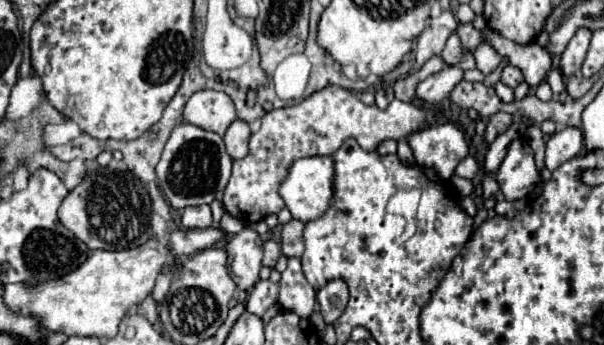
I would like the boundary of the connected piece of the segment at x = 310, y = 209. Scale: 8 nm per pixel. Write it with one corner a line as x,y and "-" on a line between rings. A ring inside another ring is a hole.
311,156
311,158
297,160
291,166
289,176
283,180
283,184
279,188
279,196
283,198
285,206
289,208
291,216
295,220
309,222
309,220
321,218
333,200
333,158

